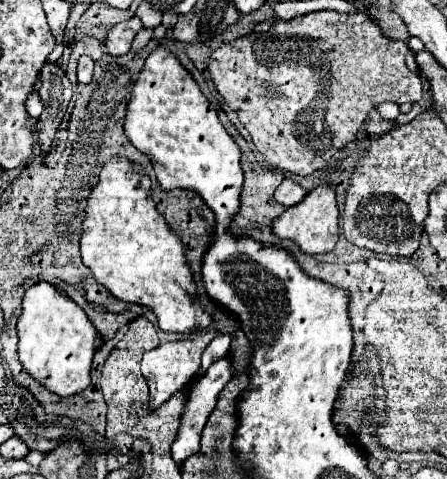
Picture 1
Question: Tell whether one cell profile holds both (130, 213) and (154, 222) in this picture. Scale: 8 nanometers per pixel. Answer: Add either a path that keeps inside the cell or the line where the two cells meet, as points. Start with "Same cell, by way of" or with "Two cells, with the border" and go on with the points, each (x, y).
Same cell, by way of (142, 224)

